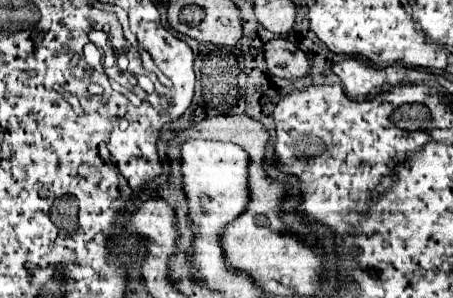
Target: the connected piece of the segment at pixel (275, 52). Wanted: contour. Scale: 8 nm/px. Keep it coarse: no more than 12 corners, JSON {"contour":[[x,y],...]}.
{"contour":[[286,39],[264,45],[272,75],[302,79],[310,75],[308,53]]}

